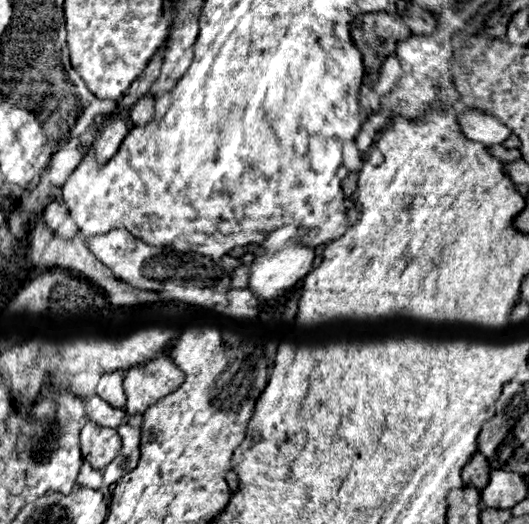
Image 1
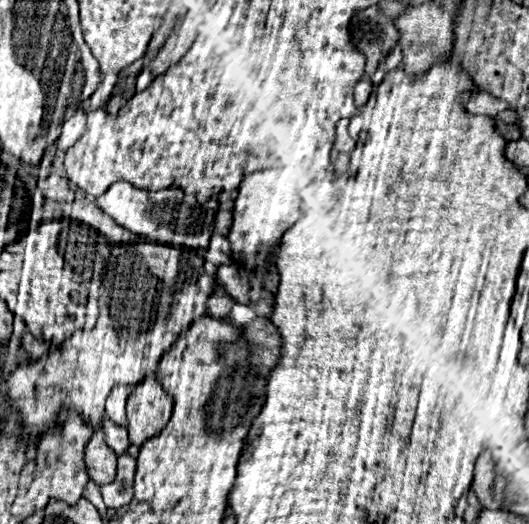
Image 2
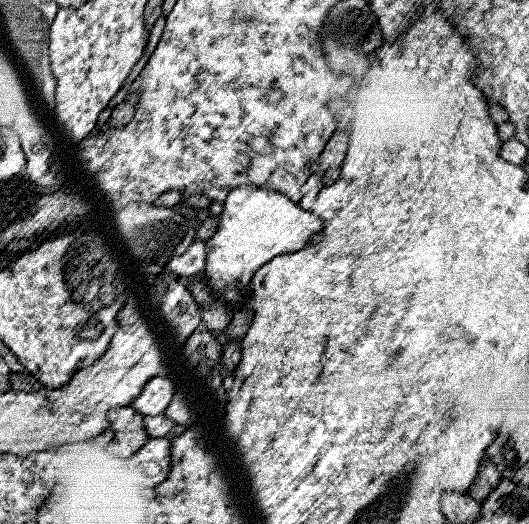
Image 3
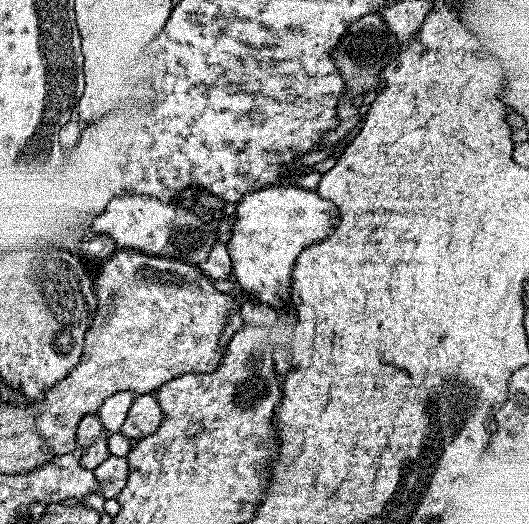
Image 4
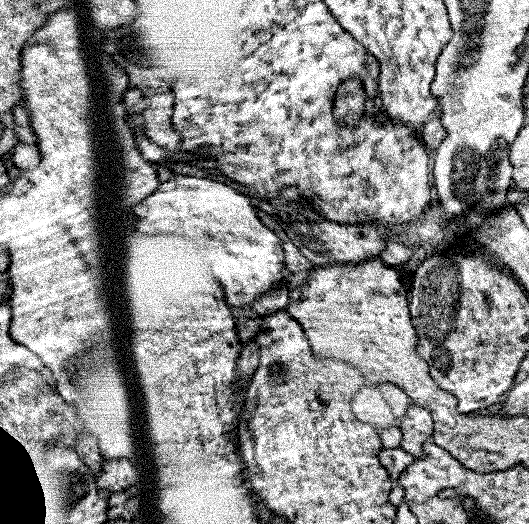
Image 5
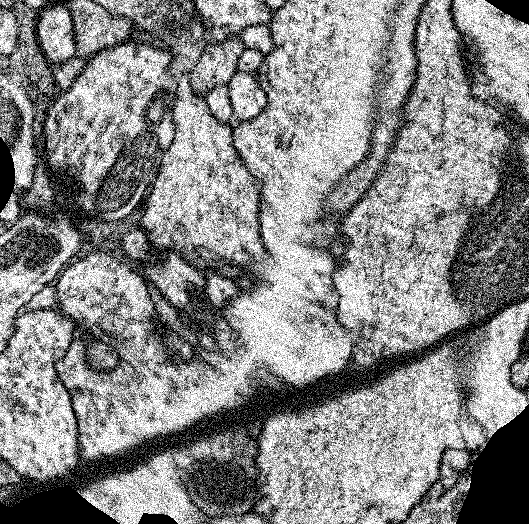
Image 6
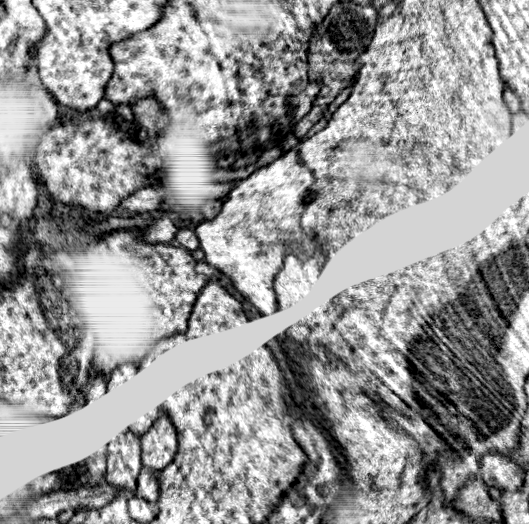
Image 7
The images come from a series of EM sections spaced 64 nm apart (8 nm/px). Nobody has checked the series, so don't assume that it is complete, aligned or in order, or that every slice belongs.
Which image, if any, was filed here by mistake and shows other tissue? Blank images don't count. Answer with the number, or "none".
none

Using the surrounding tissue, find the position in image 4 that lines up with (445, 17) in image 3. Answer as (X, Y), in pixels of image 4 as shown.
(458, 29)

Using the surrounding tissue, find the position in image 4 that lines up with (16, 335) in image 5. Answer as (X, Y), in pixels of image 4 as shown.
(523, 354)

